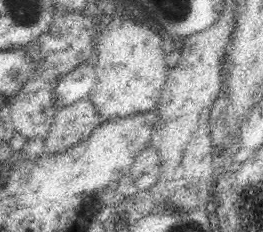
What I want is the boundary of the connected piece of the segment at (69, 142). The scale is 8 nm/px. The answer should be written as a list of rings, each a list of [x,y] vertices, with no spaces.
[[[89,98],[61,107],[53,115],[50,131],[44,137],[44,154],[62,152],[84,141],[102,123],[97,107]]]

